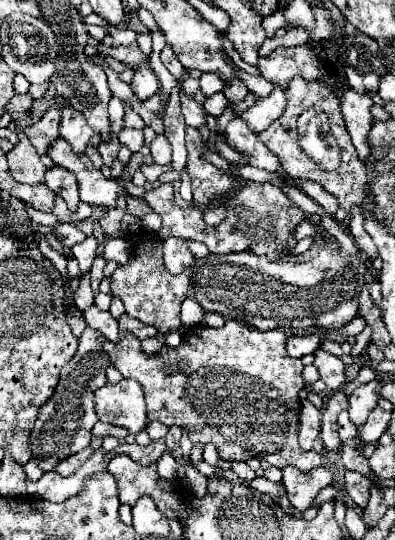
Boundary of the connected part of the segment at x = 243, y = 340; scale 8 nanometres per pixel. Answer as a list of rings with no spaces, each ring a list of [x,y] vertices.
[[[230,319],[222,329],[194,325],[188,333],[184,333],[182,343],[178,347],[164,345],[156,355],[146,355],[141,341],[132,337],[130,331],[120,331],[120,341],[116,345],[106,341],[104,347],[110,355],[110,361],[120,373],[126,379],[136,379],[142,385],[148,421],[160,421],[164,425],[178,425],[182,429],[188,429],[192,443],[214,443],[218,447],[220,457],[228,461],[246,461],[256,457],[278,469],[286,465],[296,465],[300,471],[310,471],[320,465],[322,457],[316,451],[304,451],[298,445],[298,391],[304,387],[304,365],[300,359],[294,359],[286,353],[286,333],[282,329],[260,331],[248,327],[246,323]]]

